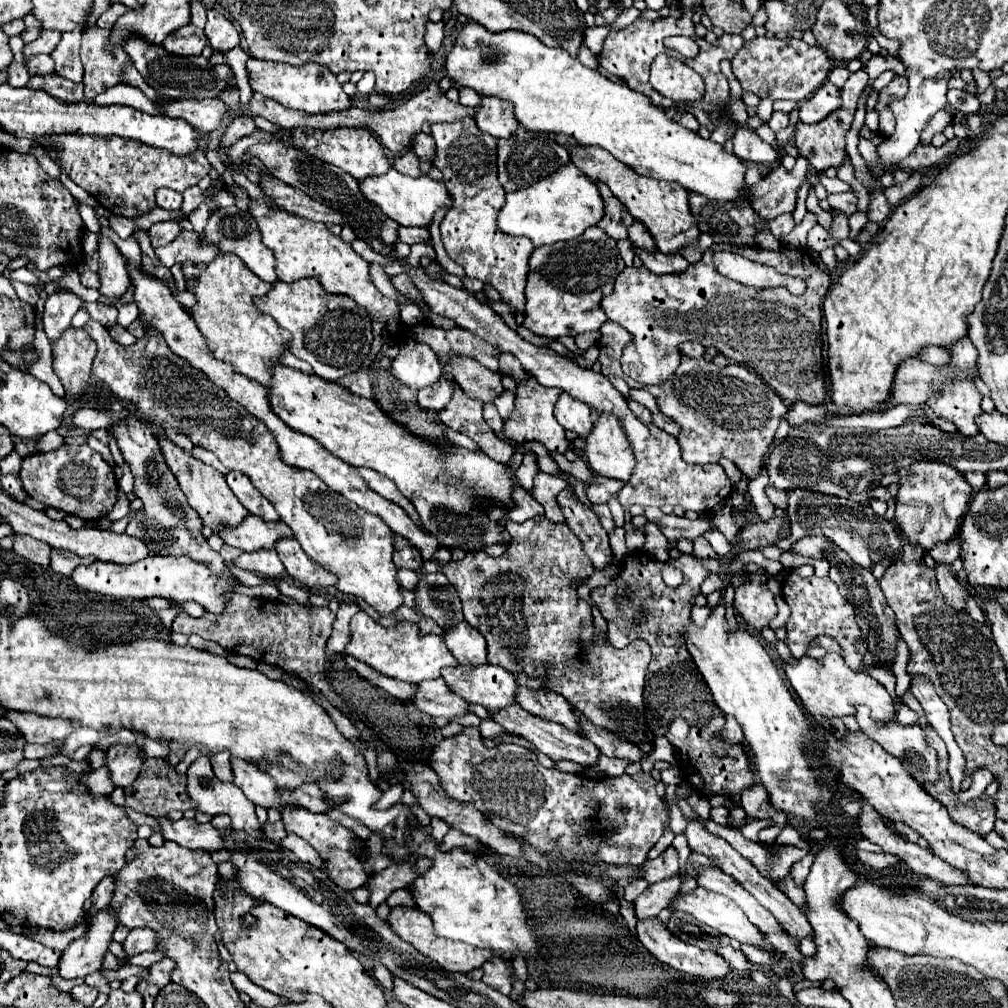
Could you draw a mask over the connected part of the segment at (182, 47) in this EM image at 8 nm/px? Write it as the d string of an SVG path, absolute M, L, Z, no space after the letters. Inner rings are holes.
M188 24L172 34L168 34L168 38L162 42L162 46L178 56L196 56L202 52L202 48L208 44L204 30L198 30L196 26Z

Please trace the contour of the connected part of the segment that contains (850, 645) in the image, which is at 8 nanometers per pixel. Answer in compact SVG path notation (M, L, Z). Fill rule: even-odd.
M790 574L784 580L782 586L782 596L786 600L786 604L790 606L792 614L786 622L786 632L788 632L788 648L794 654L794 658L802 658L806 652L806 644L812 642L816 636L820 634L828 634L832 638L838 640L838 644L842 646L842 658L846 660L848 666L852 666L856 672L862 672L862 664L876 664L876 658L868 652L866 656L860 656L854 648L854 640L860 638L860 628L854 620L854 610L848 604L848 600L838 592L836 584L830 578L818 578L818 576L810 576L810 578L800 578Z

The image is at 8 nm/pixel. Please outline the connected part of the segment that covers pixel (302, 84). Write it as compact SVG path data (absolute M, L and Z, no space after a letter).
M250 58L248 60L248 80L254 92L276 100L278 104L292 108L292 110L302 110L308 114L326 114L326 112L336 112L342 108L350 108L352 106L352 98L346 96L346 92L342 90L342 84L336 80L336 76L316 64L316 62L308 62L304 66L290 66L290 64L282 64L282 62L268 62L268 60L256 60Z

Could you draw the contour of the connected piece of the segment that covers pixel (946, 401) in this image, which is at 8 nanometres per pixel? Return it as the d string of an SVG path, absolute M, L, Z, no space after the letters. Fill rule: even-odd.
M958 380L954 386L948 386L940 398L928 400L934 412L956 424L958 432L964 436L974 436L978 432L976 416L982 412L980 408L982 394L976 390L972 380Z

